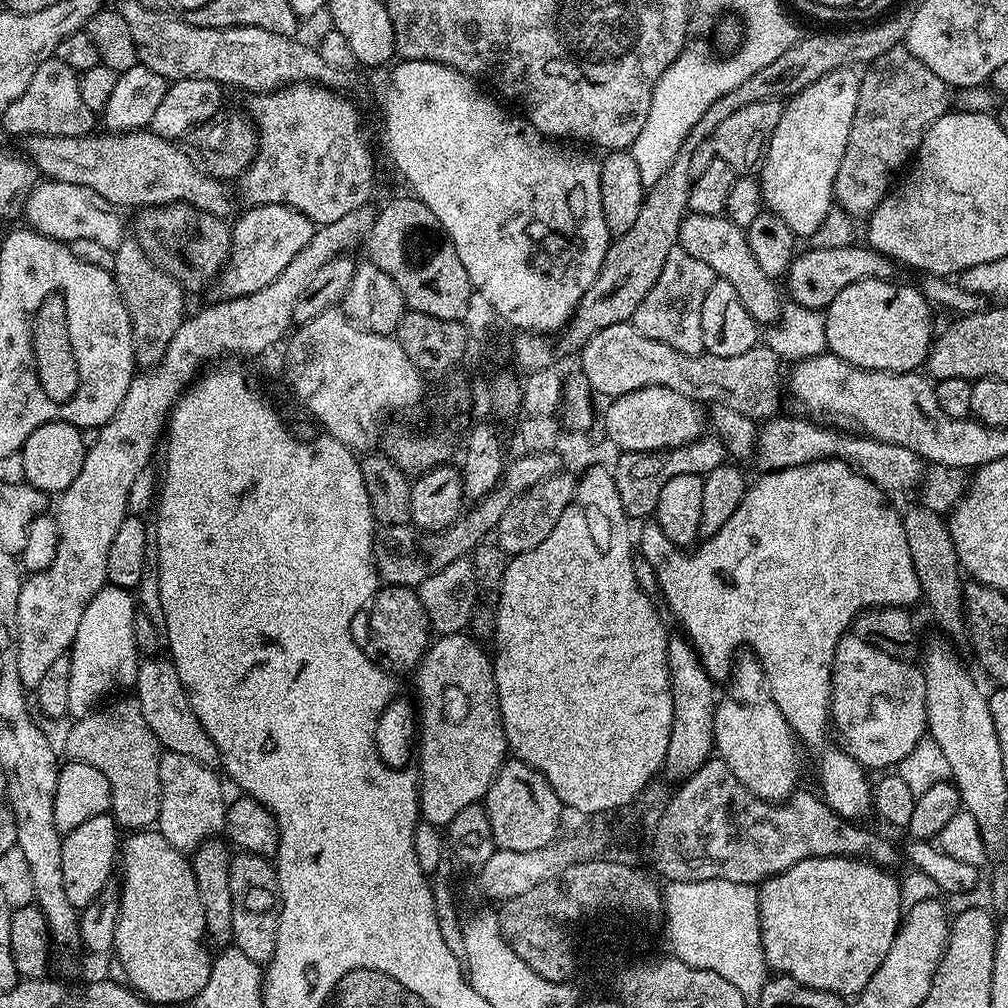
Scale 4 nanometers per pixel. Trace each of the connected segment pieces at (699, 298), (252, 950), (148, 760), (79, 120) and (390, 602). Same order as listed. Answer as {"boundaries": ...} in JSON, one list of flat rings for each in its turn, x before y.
{"boundaries":[[[677,246,670,250,670,255,662,266,662,274,658,274,658,282,650,286,650,294,642,298,642,306,638,306,630,323,642,334,646,334,646,338,666,342,666,346,674,346,674,350,682,354,701,355,704,352,702,302,706,302,706,294,713,279,710,266]],[[237,851,230,862,230,902,232,903,231,943,251,961,267,965,278,942,280,883,273,861,267,856]],[[129,702,112,704,109,708,100,706,72,725,64,740,67,759,102,770,106,782,110,782,112,819,121,829,128,828,124,830,151,829,160,813,158,766,162,749,150,726,146,726,146,718,142,718,139,704]],[[55,58,42,62,30,78,30,86,10,106,2,118,4,128,12,136,83,136,91,133,94,113,82,102,78,73,66,62]],[[397,584,381,587,372,597,367,614,369,620,367,643,370,648,372,646,371,651,381,661,389,660,394,667,411,673,427,652,430,643,428,615,420,601,419,591,416,588,403,588]]]}

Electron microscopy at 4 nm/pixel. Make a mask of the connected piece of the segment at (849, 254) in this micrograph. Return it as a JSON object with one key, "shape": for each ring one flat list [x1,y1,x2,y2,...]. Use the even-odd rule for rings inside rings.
{"shape":[[853,242,837,248,809,247,809,252,801,251,793,260,786,273,788,280,788,292,791,299,802,308,824,310,846,286,854,286,854,282,863,280,890,280,897,274,896,261,881,252,875,252,860,242],[861,244,861,245,860,245]]}

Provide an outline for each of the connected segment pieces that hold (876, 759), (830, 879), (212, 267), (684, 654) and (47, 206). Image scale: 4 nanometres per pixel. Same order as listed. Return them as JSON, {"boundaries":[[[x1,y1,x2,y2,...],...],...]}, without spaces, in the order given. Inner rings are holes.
{"boundaries":[[[845,634,834,650,830,720,835,731,837,728,844,735,844,740,848,743,845,744,847,751,856,757,857,762,864,769,895,769,918,746,920,740,925,739,928,732,926,678,923,671,915,663,890,658,890,654,882,654,882,650,870,646,870,642,851,634]],[[823,856,822,858,810,858,809,860,798,862,797,865,790,866,786,871,772,876,759,885,760,893,760,933,762,934,762,950,764,951,764,961,768,964,773,973,789,976,814,990,826,990,835,992,836,995,845,998,855,997,874,978,874,970,882,966,882,958,890,951,890,946,894,942,897,930,900,929,902,919,902,901,900,899,900,880,892,877,893,873,887,868,880,868,863,858,853,858,850,856]],[[156,204,153,208,142,208,135,213,136,221,130,224,131,235,142,246,146,258,154,262,170,278,180,283,185,293,200,292,211,285,219,277,220,270,228,260,228,251,232,245,232,230,229,221,222,216,206,214,206,210,198,210,189,204]],[[683,634,669,635,668,673,670,698,674,702,674,722,670,726,670,746,666,750,663,769,666,772,677,772,680,778,687,778,714,756,714,714,718,703,718,684,706,666,702,666,696,647]],[[45,179,33,188,22,213,27,227,55,240,93,240,100,248,115,250,126,239,126,228,120,225,121,213,106,198,86,186]]]}

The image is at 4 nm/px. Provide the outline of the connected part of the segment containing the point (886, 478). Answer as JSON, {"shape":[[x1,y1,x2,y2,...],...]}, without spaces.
{"shape":[[777,414,763,421,756,438,756,452,760,456,761,469,783,470,797,468,814,460,844,460,868,480,892,494,894,490,915,487,923,477,924,462,908,447,896,443,884,443,872,437,848,432,836,432,815,426,815,421,800,416]]}

